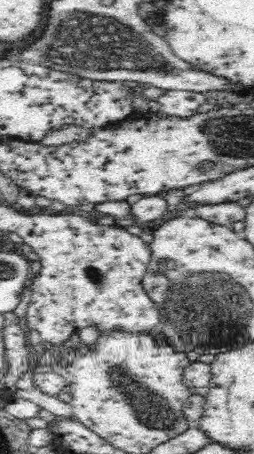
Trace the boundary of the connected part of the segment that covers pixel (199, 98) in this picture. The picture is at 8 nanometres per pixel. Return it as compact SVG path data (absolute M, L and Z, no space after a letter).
M169 90L163 96L157 98L161 105L161 114L164 116L193 116L197 109L206 102L207 97L203 94L183 91Z

